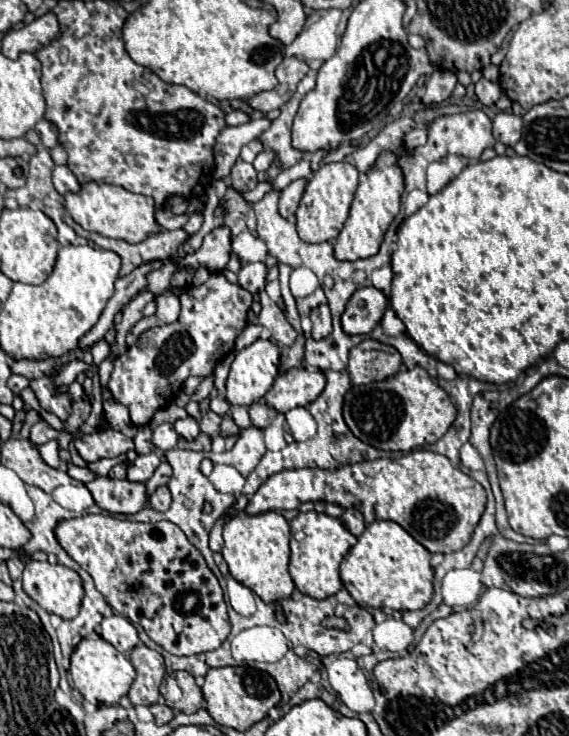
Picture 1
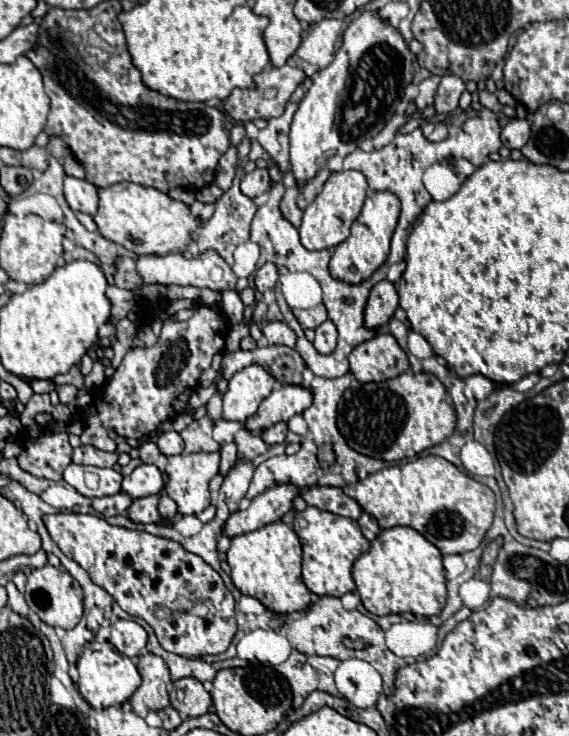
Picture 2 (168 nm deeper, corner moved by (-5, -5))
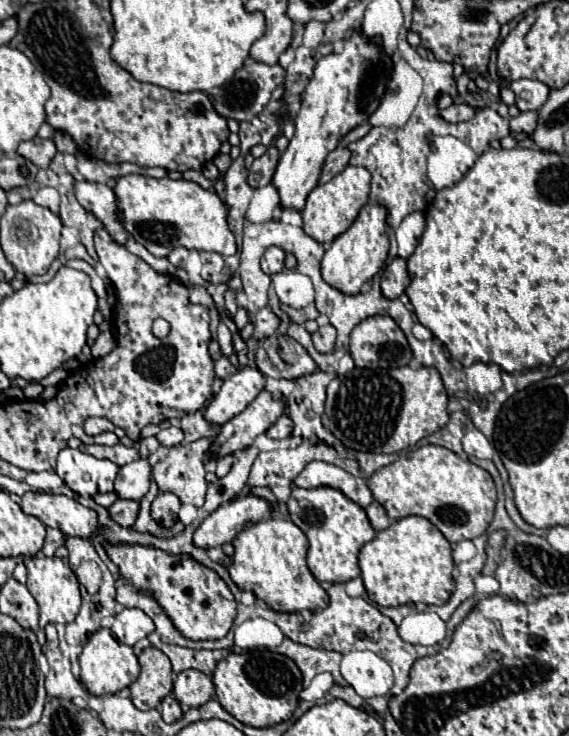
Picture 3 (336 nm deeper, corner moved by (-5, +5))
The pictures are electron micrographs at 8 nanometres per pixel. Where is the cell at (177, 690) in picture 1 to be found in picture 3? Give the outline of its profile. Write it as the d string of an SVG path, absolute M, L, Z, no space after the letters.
M184 670L176 676L172 694L178 698L182 711L186 712L206 704L214 696L214 684L198 670Z

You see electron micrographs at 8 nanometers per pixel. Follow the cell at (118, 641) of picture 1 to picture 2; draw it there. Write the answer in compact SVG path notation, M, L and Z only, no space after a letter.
M118 620L112 624L112 636L110 642L126 656L138 656L142 648L146 648L148 634L146 630L134 622L134 620Z

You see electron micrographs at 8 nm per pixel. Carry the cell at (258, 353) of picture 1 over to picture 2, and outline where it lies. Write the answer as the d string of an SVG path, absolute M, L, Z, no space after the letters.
M258 364L236 372L228 380L228 390L224 392L224 420L244 422L248 420L260 406L264 398L270 396L274 388L274 378Z

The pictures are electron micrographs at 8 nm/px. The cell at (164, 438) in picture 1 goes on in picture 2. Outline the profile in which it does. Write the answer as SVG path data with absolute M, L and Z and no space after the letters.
M164 432L164 434L160 434L156 446L160 448L160 452L164 456L182 454L182 450L184 450L184 442L182 442L182 438L180 438L178 432Z

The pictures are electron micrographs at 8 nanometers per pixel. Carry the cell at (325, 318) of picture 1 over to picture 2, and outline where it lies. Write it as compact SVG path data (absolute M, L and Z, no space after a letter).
M326 320L324 324L320 324L316 328L316 338L314 338L314 348L320 352L320 354L330 354L334 348L336 348L336 338L338 338L338 332L334 328L334 324L330 320Z

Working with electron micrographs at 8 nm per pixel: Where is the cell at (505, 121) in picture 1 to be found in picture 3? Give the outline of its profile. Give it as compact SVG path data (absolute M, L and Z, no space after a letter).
M520 112L518 116L510 118L510 132L512 136L516 134L532 134L536 128L538 114L536 112Z

